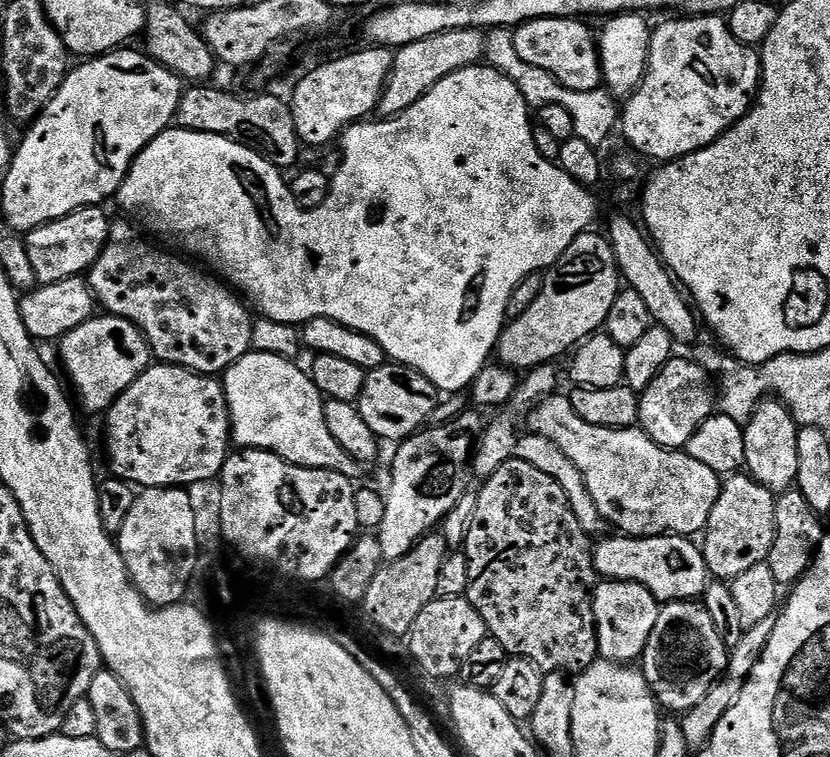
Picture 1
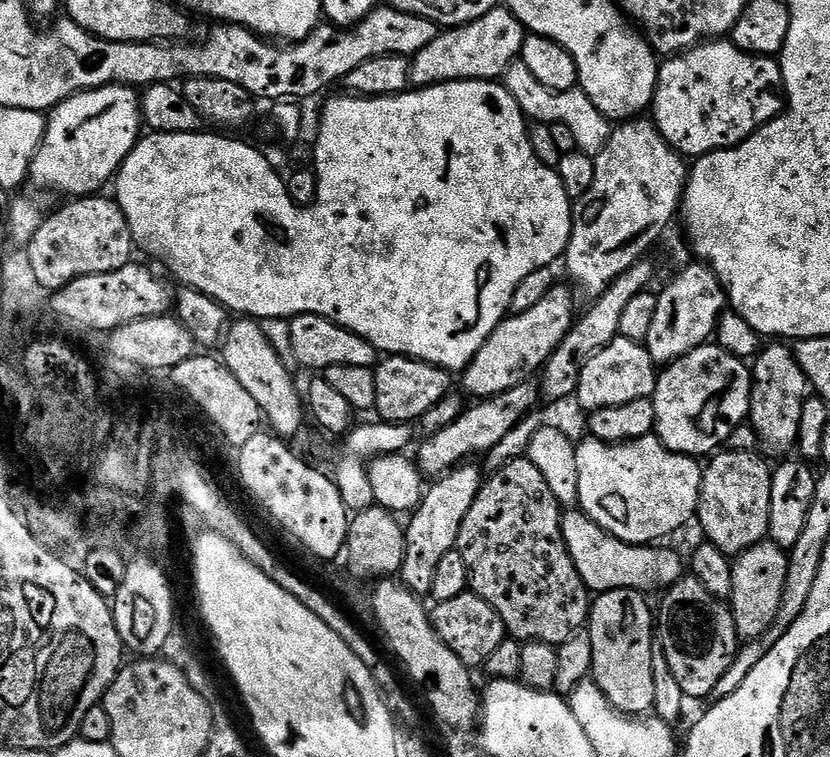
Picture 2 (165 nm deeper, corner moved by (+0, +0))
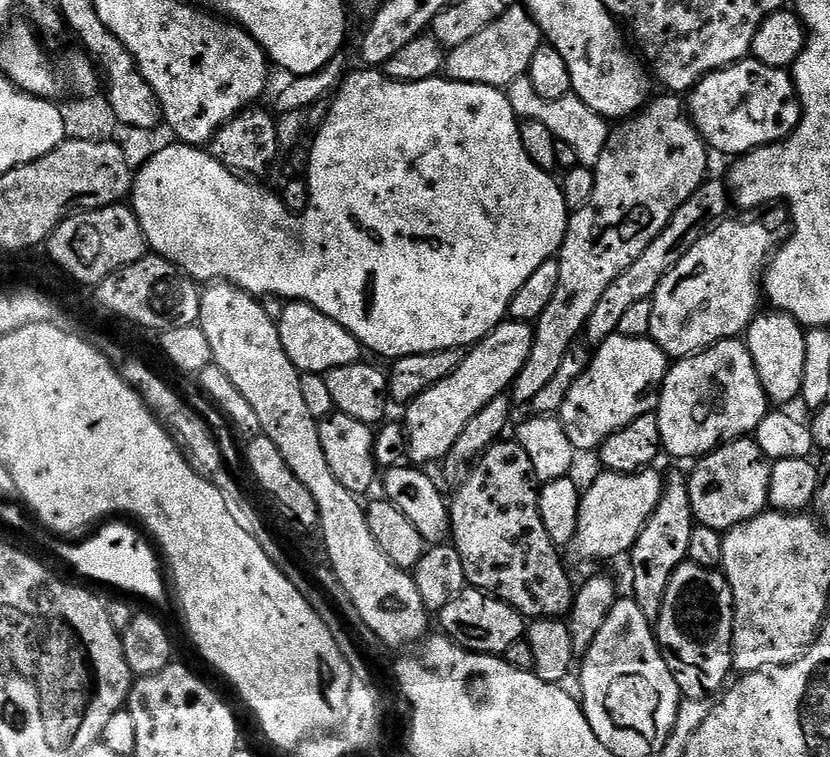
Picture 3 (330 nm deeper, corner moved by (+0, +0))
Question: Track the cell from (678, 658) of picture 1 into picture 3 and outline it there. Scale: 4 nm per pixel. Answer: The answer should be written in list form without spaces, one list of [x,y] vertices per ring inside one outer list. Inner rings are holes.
[[[691,562],[680,564],[678,570],[674,570],[654,631],[664,660],[678,682],[681,697],[707,700],[729,683],[728,675],[734,672],[732,631],[736,612],[733,606],[732,587],[723,571]]]

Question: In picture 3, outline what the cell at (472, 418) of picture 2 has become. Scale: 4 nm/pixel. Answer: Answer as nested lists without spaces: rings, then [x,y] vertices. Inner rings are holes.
[[[664,94],[661,100],[655,100],[635,116],[617,123],[609,131],[604,153],[594,169],[594,194],[590,202],[582,206],[582,210],[569,215],[564,244],[558,253],[558,290],[554,290],[550,306],[546,306],[546,310],[542,310],[542,314],[534,322],[530,358],[526,358],[526,366],[514,385],[514,400],[517,405],[531,405],[534,397],[550,383],[550,378],[554,378],[555,372],[562,367],[562,362],[566,362],[577,343],[576,335],[579,332],[581,335],[587,329],[590,314],[594,314],[598,298],[606,294],[606,286],[610,286],[614,278],[634,266],[642,250],[646,250],[646,246],[650,246],[650,242],[654,242],[654,238],[662,234],[673,212],[678,210],[678,206],[682,206],[682,202],[686,202],[686,198],[690,198],[690,194],[694,194],[694,190],[698,190],[698,186],[703,184],[709,175],[710,149],[692,123],[685,101],[676,94]]]

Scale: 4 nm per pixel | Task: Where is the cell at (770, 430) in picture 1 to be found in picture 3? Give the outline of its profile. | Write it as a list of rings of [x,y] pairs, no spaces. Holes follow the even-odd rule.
[[[761,311],[752,319],[746,333],[746,343],[750,358],[754,358],[762,390],[769,401],[776,406],[788,406],[786,404],[792,399],[795,401],[802,390],[802,373],[806,367],[806,329],[788,312],[767,311]]]

